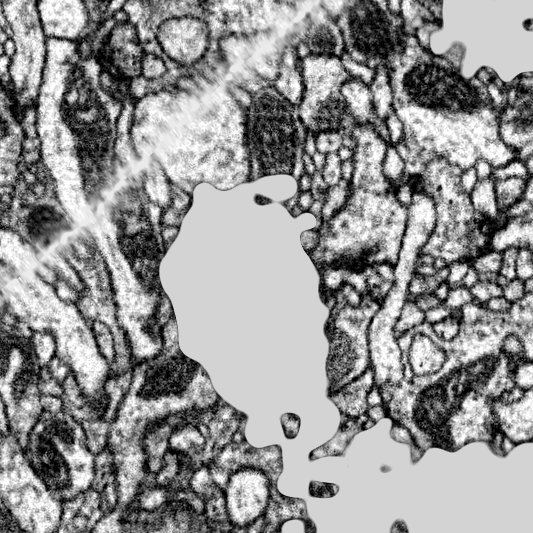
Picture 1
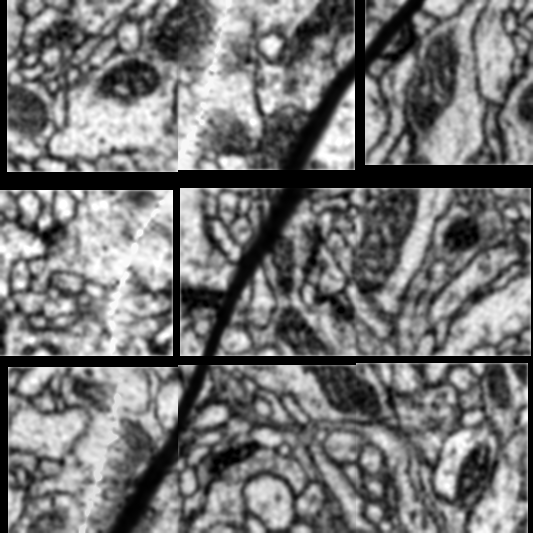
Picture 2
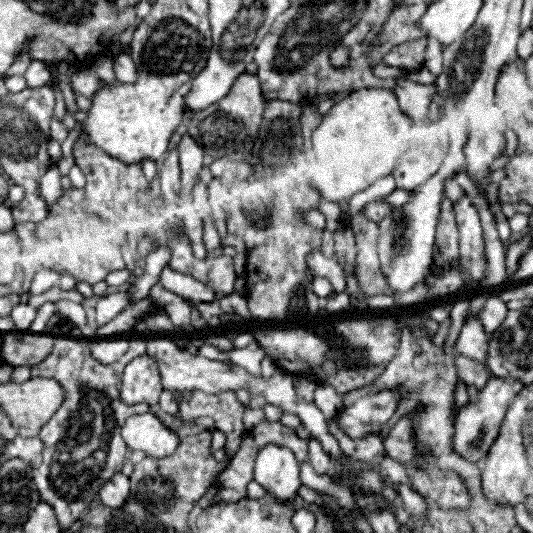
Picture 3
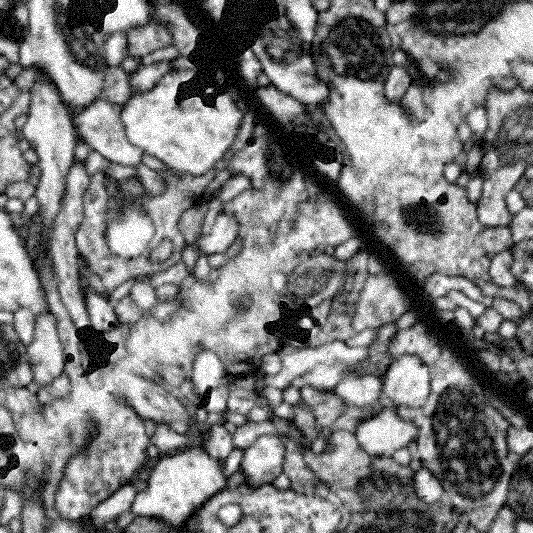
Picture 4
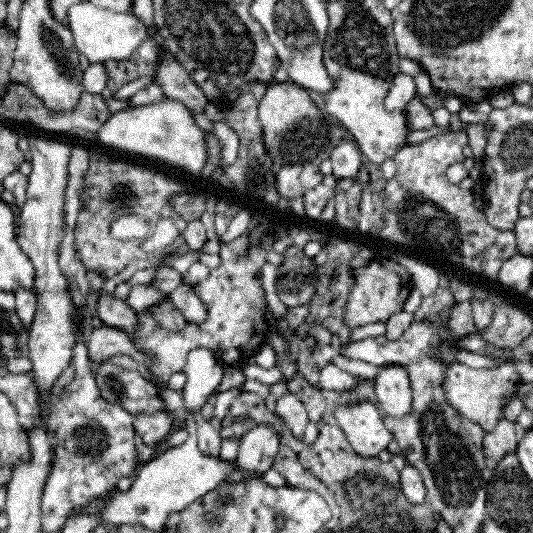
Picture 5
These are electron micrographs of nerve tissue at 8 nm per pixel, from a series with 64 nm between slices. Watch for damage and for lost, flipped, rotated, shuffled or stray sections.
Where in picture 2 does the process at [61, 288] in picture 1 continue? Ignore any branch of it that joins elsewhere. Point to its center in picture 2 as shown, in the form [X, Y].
[441, 329]

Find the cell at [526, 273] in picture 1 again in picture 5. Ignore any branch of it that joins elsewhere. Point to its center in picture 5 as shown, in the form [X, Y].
[516, 274]

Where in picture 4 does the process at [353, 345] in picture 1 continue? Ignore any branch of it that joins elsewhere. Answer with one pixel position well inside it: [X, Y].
[387, 297]

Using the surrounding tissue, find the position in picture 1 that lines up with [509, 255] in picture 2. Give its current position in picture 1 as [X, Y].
[3, 248]

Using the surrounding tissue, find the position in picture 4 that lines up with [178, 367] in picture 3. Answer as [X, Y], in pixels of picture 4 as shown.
[367, 363]

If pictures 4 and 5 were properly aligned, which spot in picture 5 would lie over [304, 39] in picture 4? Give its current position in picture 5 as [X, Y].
[318, 37]

